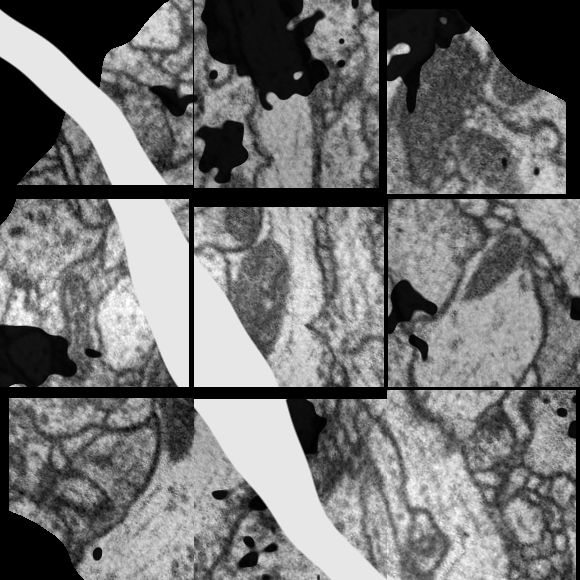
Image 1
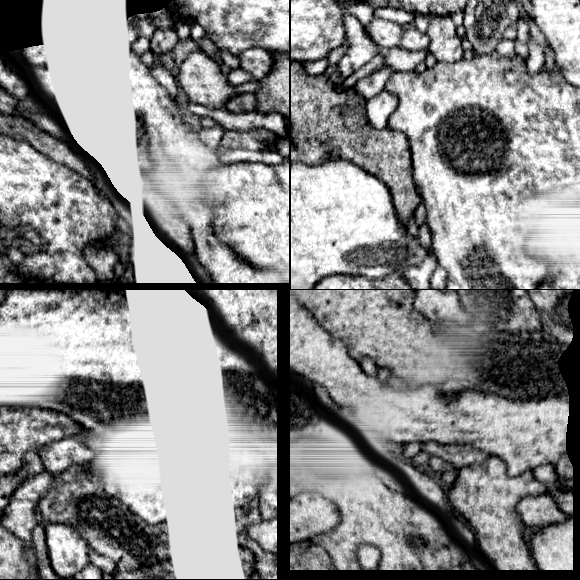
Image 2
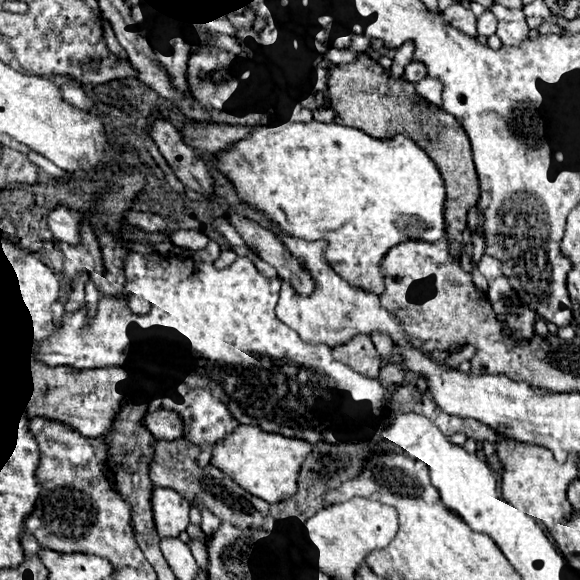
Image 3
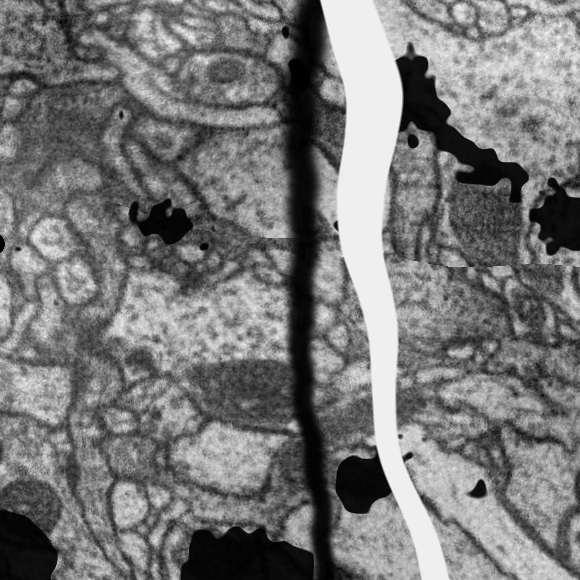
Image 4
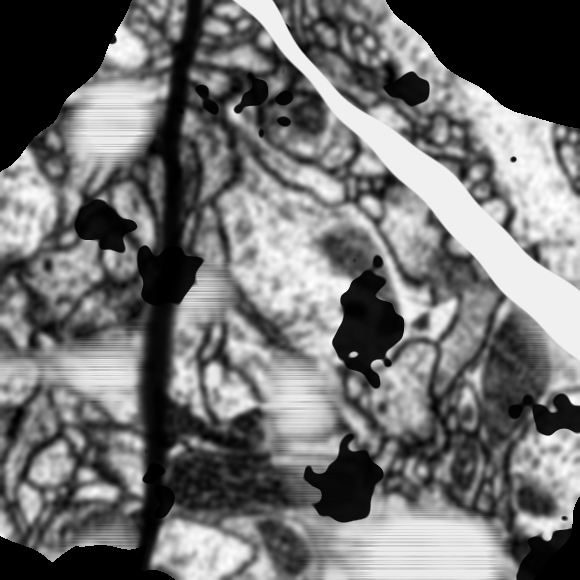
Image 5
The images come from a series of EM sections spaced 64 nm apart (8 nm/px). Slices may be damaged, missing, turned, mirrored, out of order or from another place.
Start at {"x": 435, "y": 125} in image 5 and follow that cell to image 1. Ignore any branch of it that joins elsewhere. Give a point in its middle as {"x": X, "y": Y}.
{"x": 564, "y": 488}

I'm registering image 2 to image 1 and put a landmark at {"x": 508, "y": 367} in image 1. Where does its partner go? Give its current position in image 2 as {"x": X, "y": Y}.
{"x": 327, "y": 182}

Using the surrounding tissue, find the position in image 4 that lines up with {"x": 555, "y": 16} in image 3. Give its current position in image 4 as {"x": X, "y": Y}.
{"x": 540, "y": 6}

